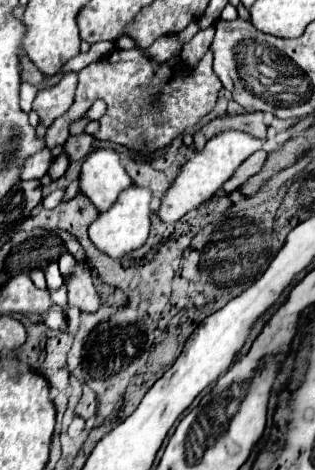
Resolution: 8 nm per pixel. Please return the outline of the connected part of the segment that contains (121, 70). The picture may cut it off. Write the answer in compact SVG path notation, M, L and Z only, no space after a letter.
M115 49L109 57L95 61L79 71L75 101L71 109L55 119L47 129L47 147L53 149L63 145L69 137L69 125L85 117L95 99L103 99L107 103L107 113L99 119L101 129L94 134L97 140L111 141L137 151L141 151L145 143L145 153L163 149L185 129L199 123L199 119L215 107L217 93L223 85L213 73L211 61L211 51L207 51L195 67L187 67L183 63L171 67L169 63L149 63L141 51Z

